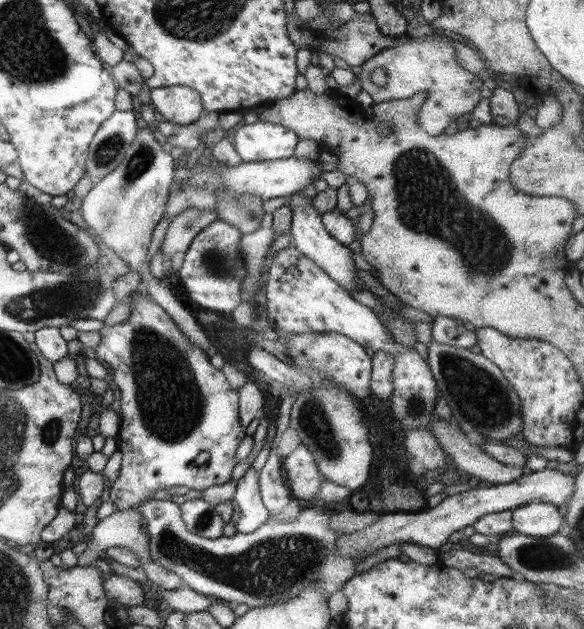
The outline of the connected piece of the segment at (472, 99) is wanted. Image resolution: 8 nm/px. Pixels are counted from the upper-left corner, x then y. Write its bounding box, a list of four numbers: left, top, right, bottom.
[357,32,485,135]

